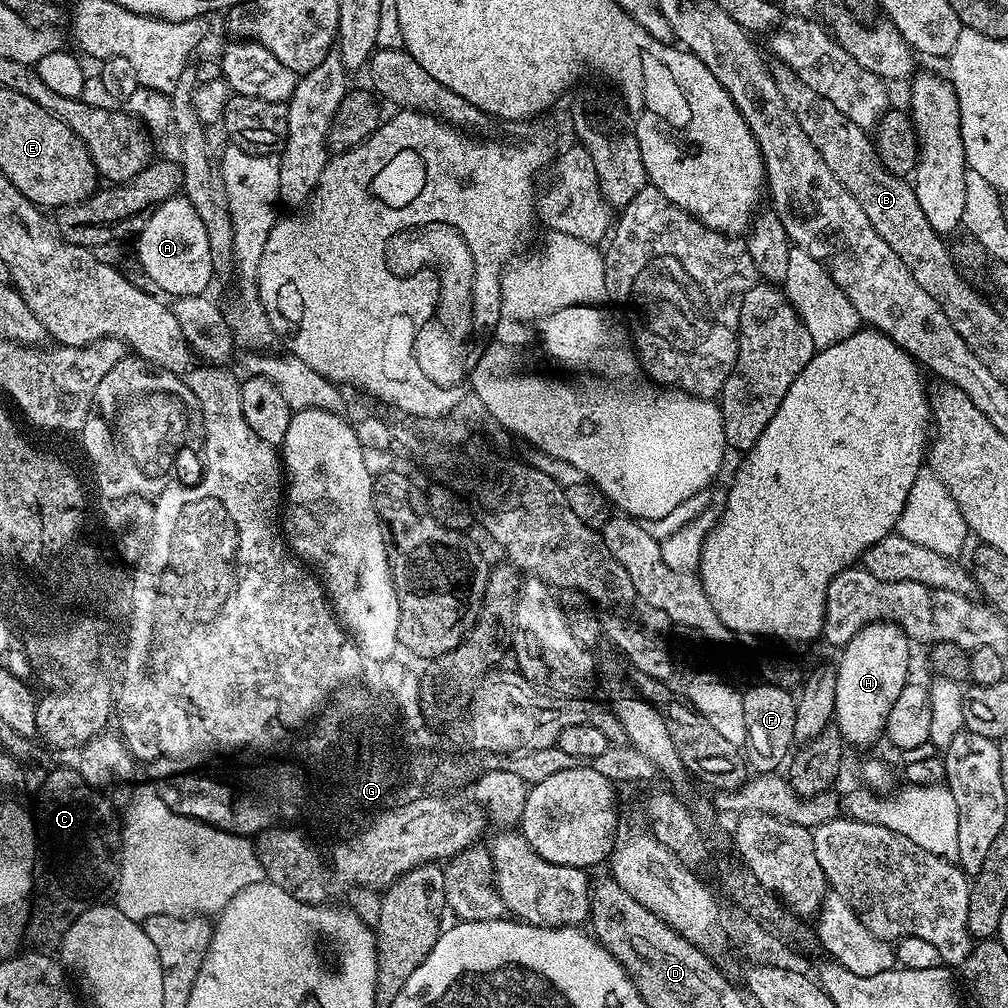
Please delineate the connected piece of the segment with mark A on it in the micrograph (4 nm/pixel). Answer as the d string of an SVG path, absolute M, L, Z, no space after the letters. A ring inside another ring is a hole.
M182 194L162 202L162 206L158 206L154 214L150 214L150 222L146 222L140 235L135 237L134 256L140 268L165 297L203 296L209 291L208 283L213 283L214 280L210 242L206 238L202 218L198 218L194 206L190 206L190 202Z

